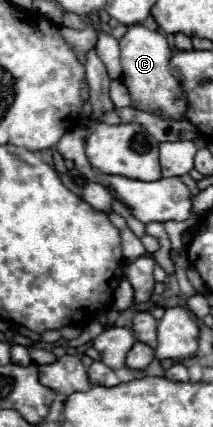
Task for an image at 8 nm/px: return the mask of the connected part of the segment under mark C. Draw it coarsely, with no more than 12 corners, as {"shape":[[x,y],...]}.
{"shape":[[163,34],[119,40],[133,108],[181,120],[185,98]]}

